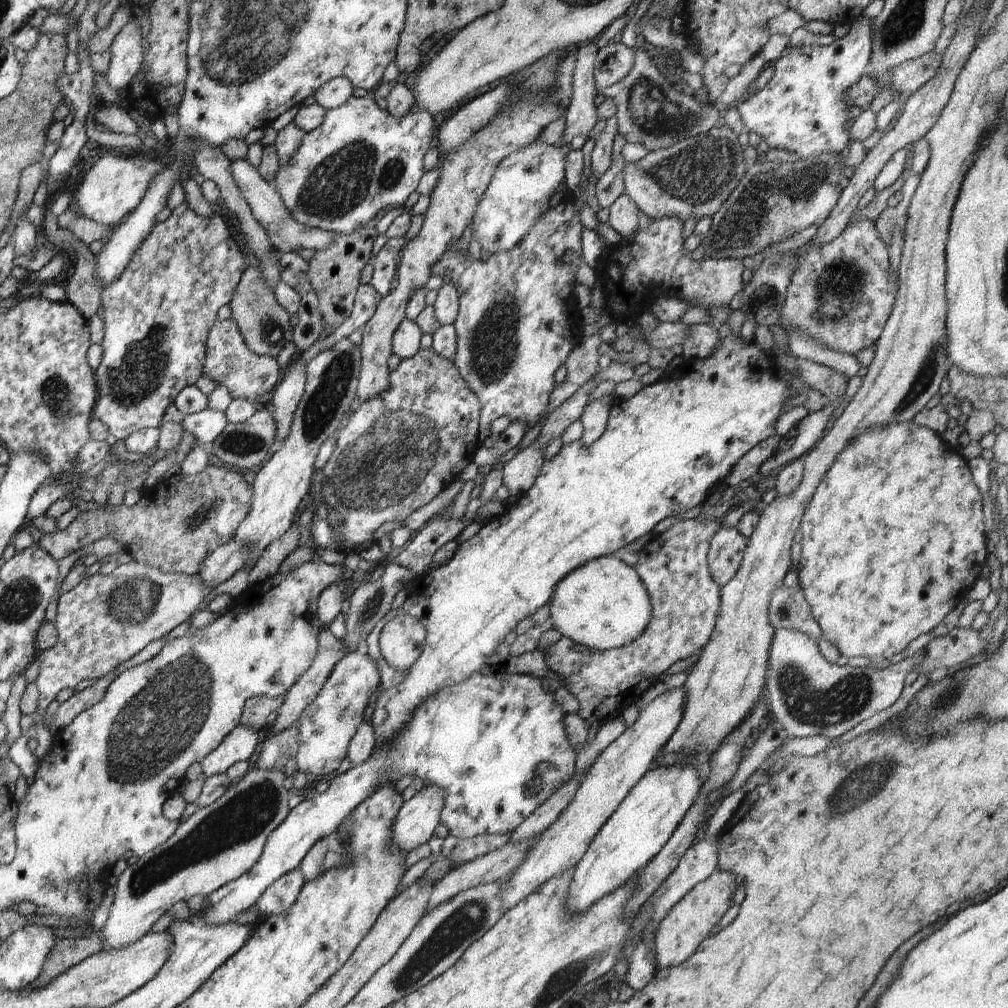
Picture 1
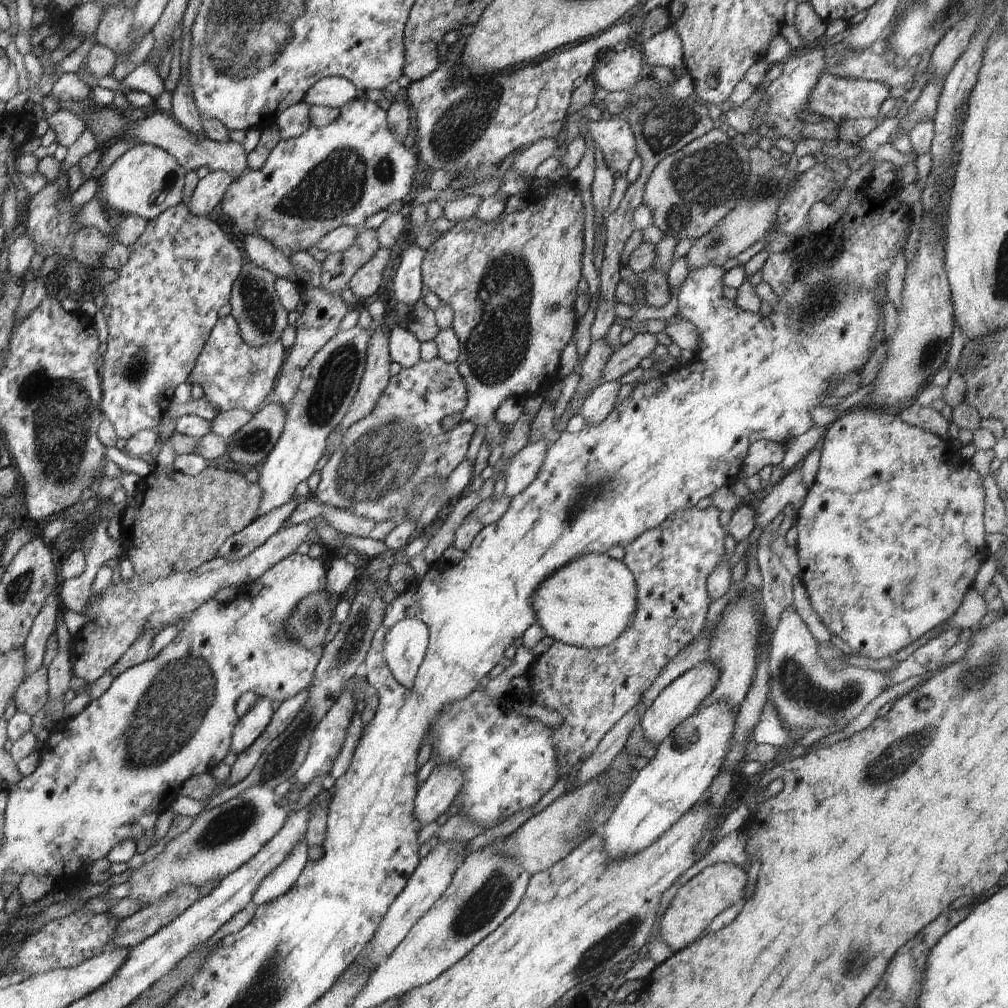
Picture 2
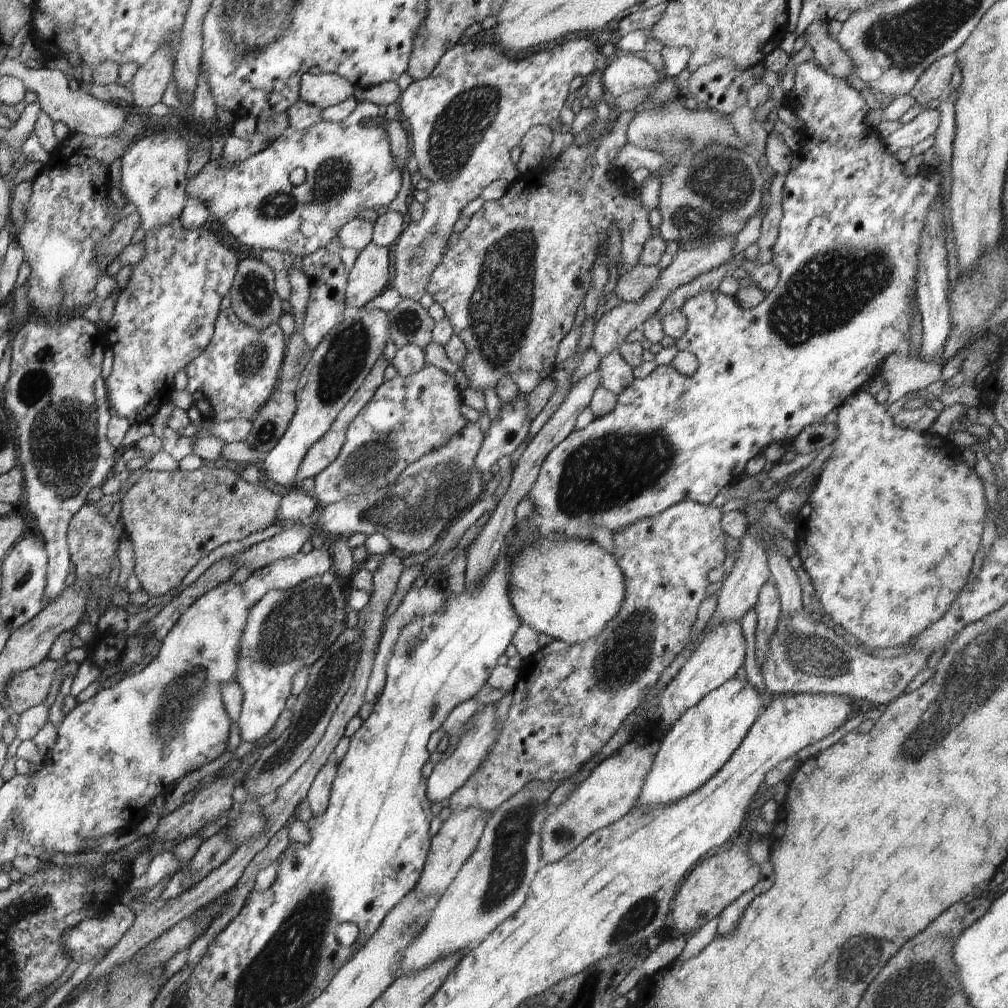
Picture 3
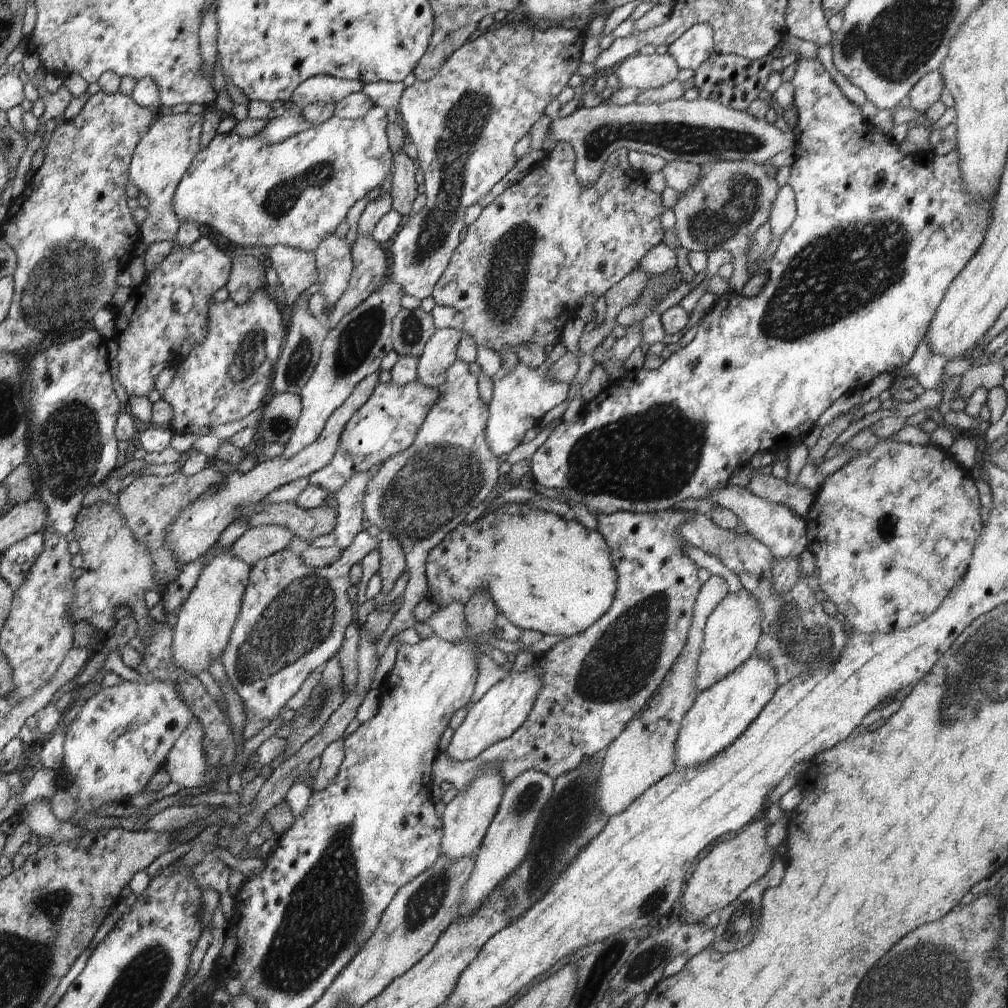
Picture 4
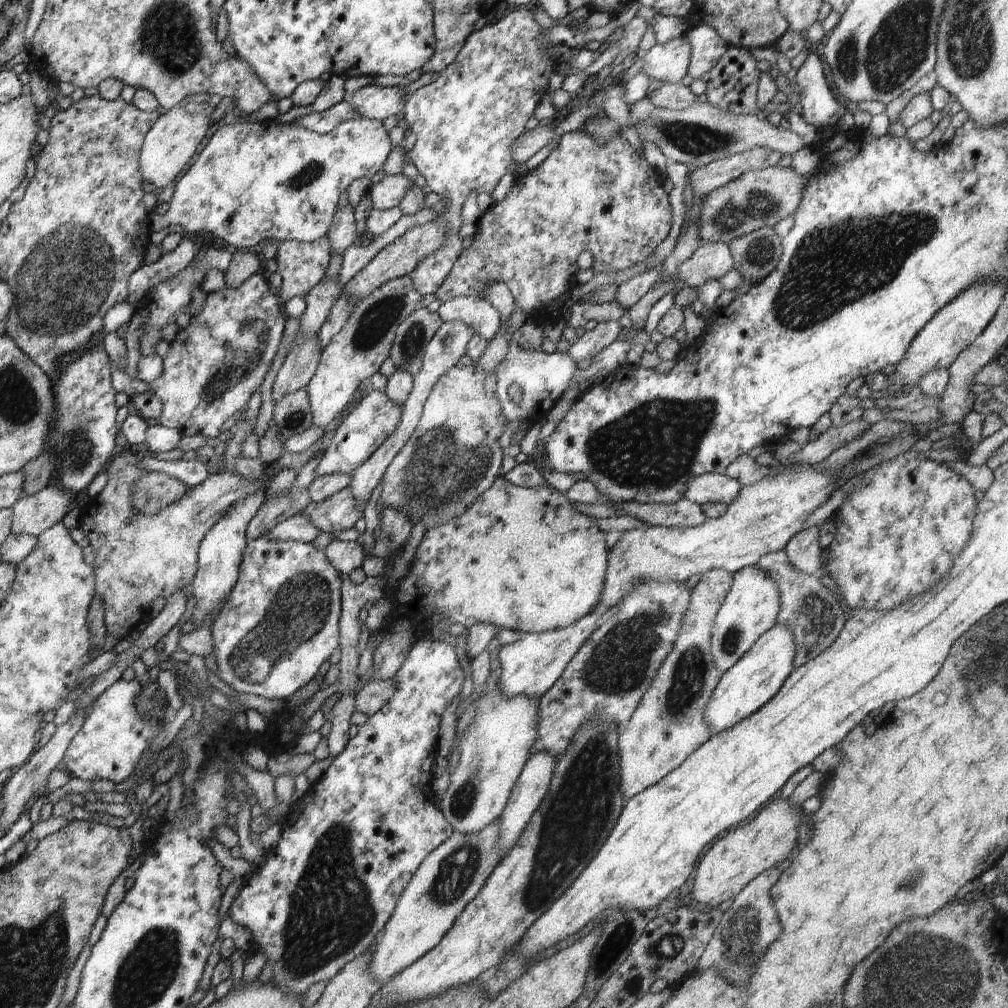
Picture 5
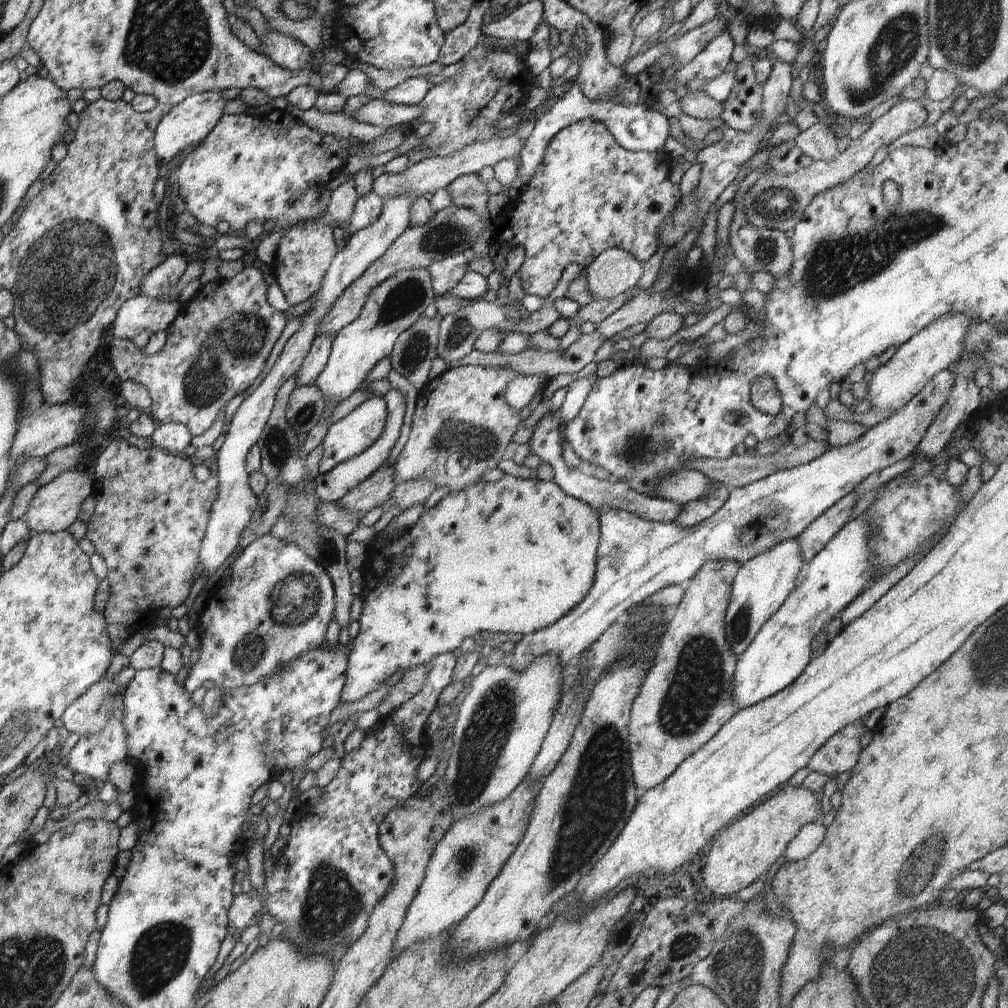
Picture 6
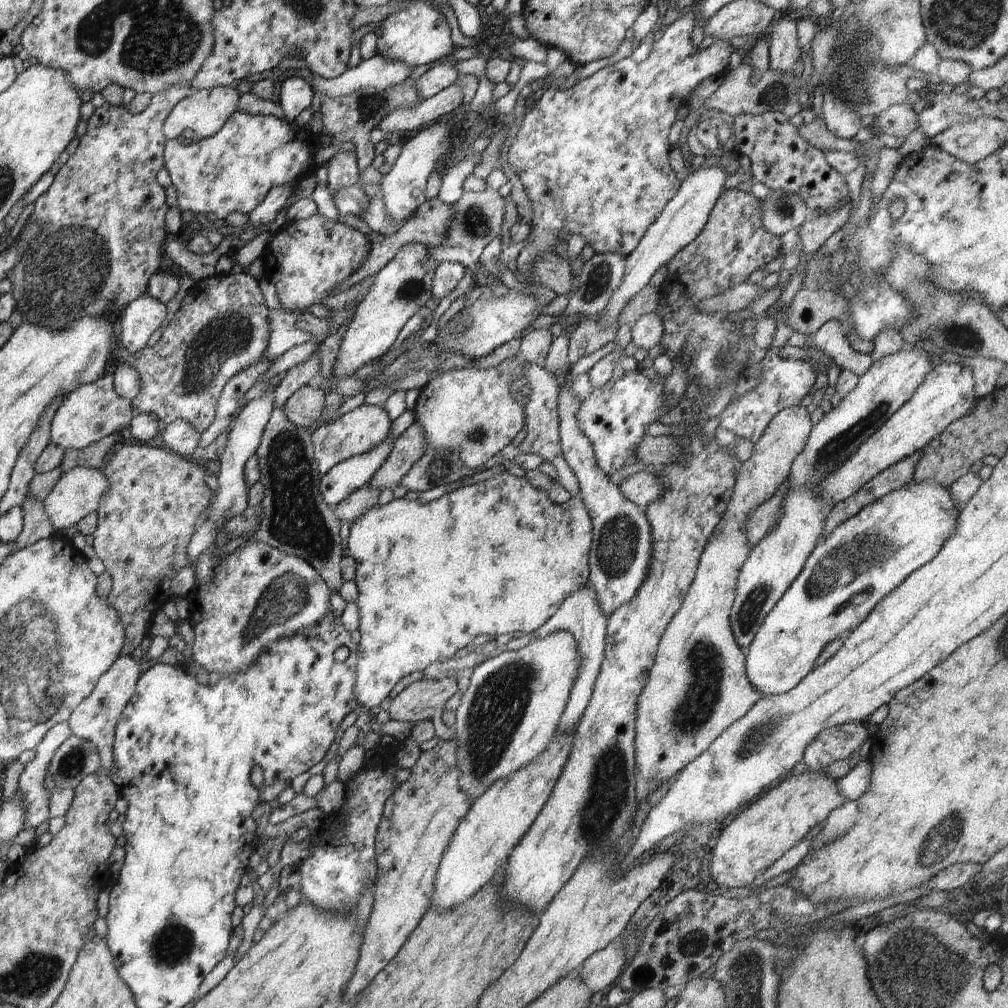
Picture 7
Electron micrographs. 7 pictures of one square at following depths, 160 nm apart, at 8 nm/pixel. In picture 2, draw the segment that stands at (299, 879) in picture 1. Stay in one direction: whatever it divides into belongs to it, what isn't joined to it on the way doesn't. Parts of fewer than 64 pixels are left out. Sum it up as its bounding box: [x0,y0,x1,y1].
[251,839,309,906]

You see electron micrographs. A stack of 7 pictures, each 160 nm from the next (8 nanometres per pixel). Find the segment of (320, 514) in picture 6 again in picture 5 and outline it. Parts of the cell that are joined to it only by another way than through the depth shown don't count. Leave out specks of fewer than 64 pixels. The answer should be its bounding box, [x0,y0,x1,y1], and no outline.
[266,514,320,543]

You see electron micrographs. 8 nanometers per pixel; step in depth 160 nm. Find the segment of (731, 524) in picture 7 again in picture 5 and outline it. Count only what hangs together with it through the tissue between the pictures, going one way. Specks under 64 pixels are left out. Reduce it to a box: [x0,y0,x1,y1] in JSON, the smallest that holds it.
[620,569,733,800]

